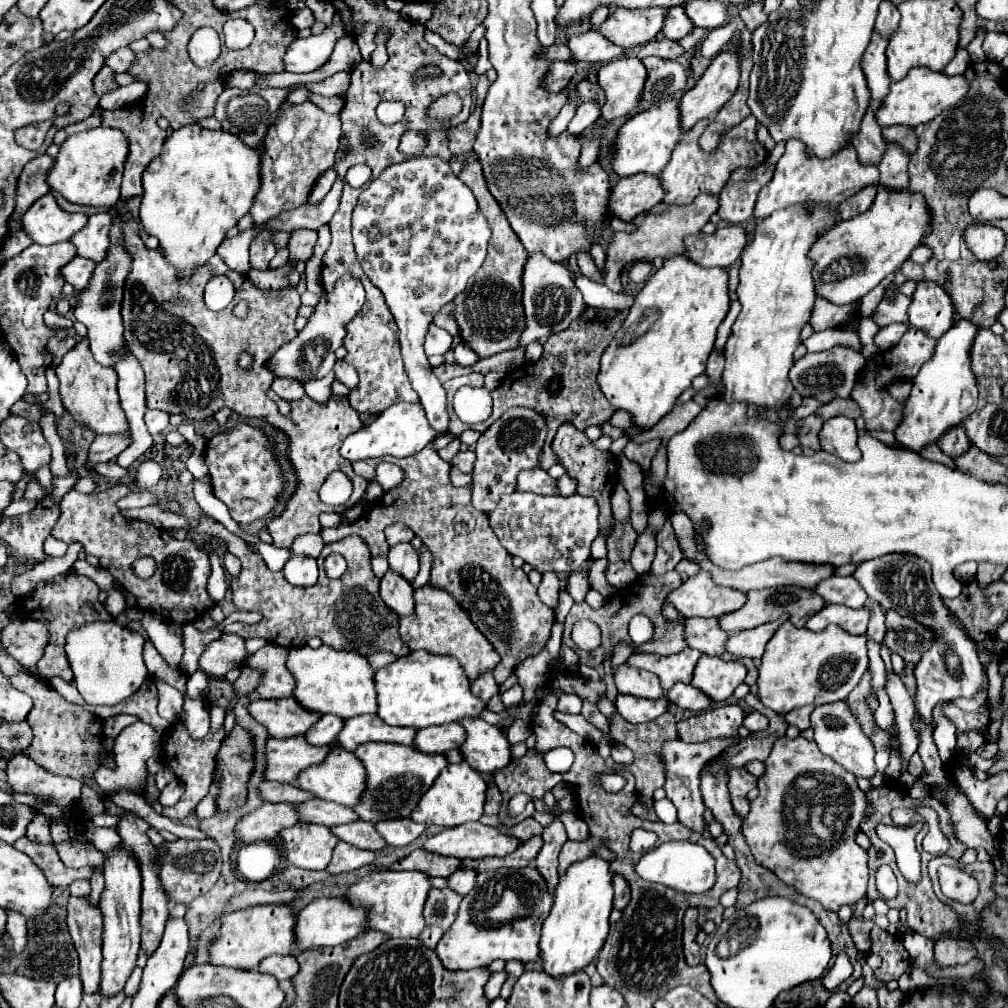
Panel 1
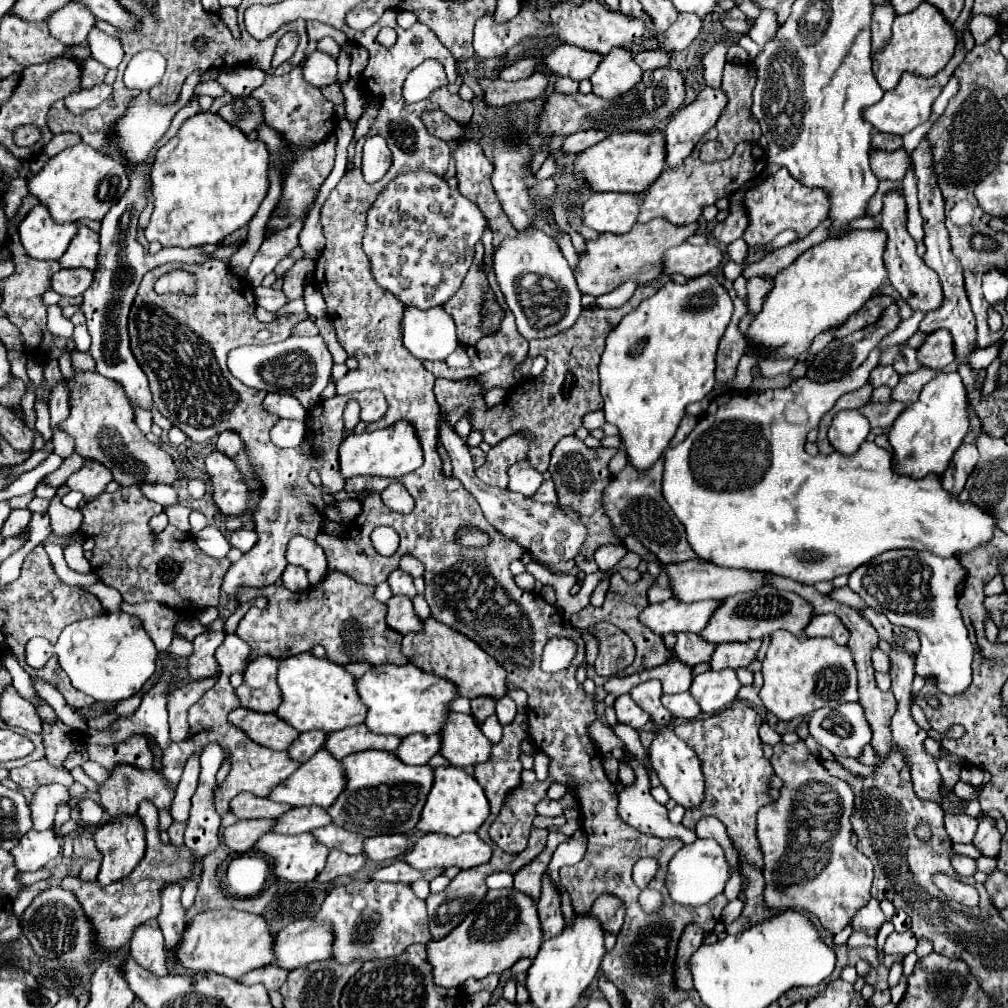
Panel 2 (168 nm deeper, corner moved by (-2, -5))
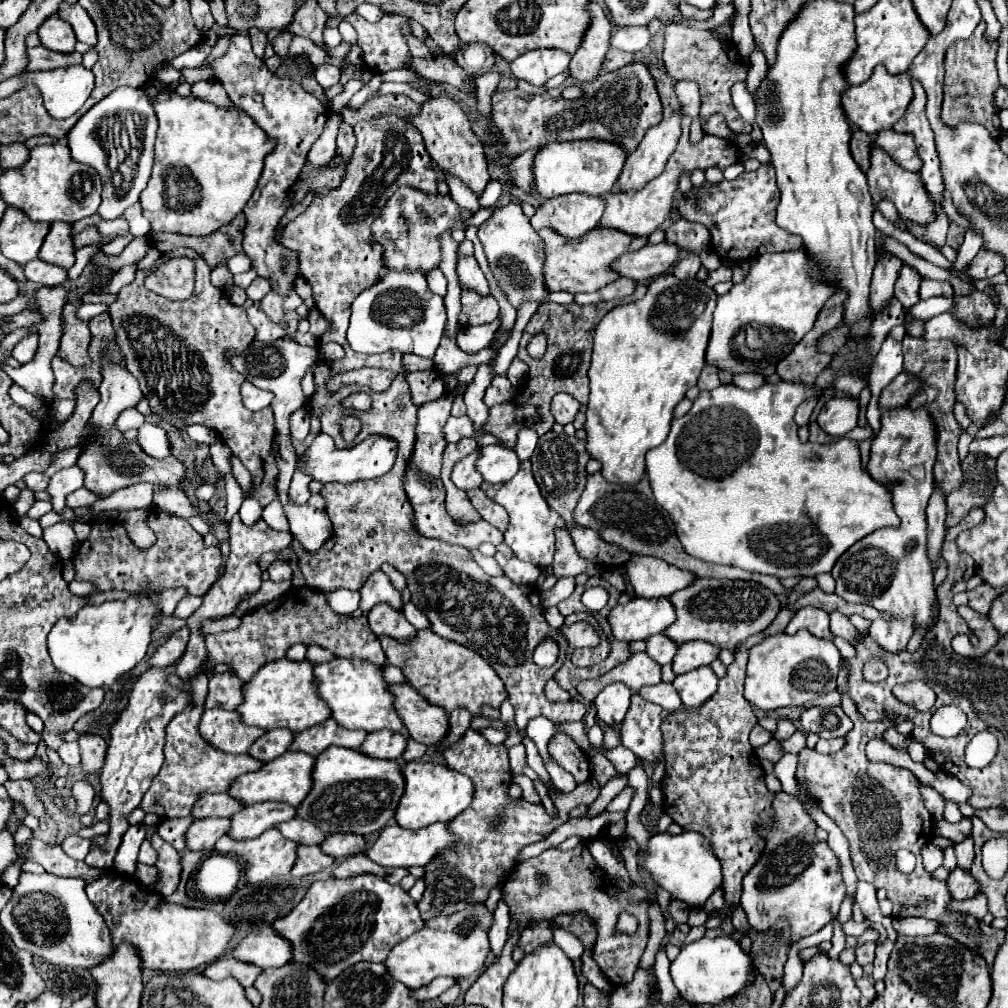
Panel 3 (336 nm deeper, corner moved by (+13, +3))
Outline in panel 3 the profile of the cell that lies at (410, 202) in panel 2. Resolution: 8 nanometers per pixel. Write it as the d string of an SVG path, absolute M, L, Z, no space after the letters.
M400 186L372 222L372 238L382 246L382 260L388 270L418 270L428 276L440 266L440 236L462 222L462 210L450 194L430 194Z

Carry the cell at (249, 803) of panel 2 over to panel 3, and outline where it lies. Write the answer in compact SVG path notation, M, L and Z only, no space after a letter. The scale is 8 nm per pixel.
M228 792L224 794L204 794L200 796L198 804L192 810L194 818L210 818L210 816L220 816L220 818L232 818L236 812L240 812L244 804L230 796Z

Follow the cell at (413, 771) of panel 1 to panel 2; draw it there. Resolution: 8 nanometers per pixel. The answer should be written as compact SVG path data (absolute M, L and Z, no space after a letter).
M367 750L345 756L341 760L345 768L345 790L335 804L327 808L333 824L365 838L383 834L405 834L419 822L425 798L433 786L433 768L403 764L391 752Z

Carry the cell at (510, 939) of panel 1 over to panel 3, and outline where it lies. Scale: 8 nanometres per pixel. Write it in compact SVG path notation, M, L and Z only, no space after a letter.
M470 904L466 910L460 910L450 916L438 916L424 924L422 930L396 944L388 954L388 970L396 980L406 984L408 988L422 988L430 984L438 976L470 976L484 968L484 962L490 954L488 930L492 926L494 914L488 912L486 904Z

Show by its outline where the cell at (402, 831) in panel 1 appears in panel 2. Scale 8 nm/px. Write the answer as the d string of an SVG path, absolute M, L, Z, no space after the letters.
M391 834L391 836L375 836L367 838L363 842L363 854L365 858L373 862L381 862L387 858L399 858L409 850L407 836L403 834Z

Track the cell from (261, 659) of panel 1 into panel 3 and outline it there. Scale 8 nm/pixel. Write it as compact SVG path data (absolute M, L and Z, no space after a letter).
M234 672L214 674L208 686L208 700L206 708L224 708L224 710L236 710L244 702L244 682Z

